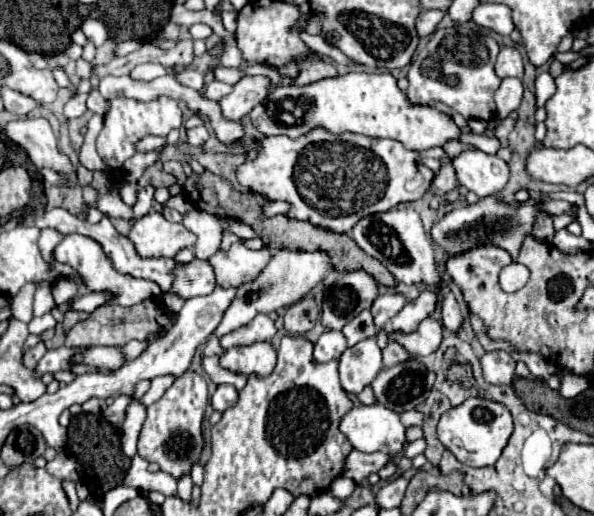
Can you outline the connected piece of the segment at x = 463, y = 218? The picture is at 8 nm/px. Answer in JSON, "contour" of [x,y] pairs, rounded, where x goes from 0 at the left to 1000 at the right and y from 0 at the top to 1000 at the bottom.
{"contour":[[[816,382],[803,397],[786,397],[786,401],[756,409],[726,444],[726,463],[753,494],[776,490],[776,483],[793,483],[796,475],[806,475],[806,471],[827,471],[827,475],[843,475],[867,502],[870,498],[870,483],[877,479],[877,467],[880,467],[884,452],[894,452],[897,448],[897,428],[901,428],[901,417],[904,417],[904,405],[901,401],[904,401],[907,390],[914,393],[918,409],[924,409],[928,417],[941,417],[941,413],[951,413],[951,405],[958,405],[958,393],[955,390],[931,390],[931,386],[921,386],[918,390],[914,382],[894,382],[874,405],[864,405],[850,390],[840,390],[833,382]]]}

